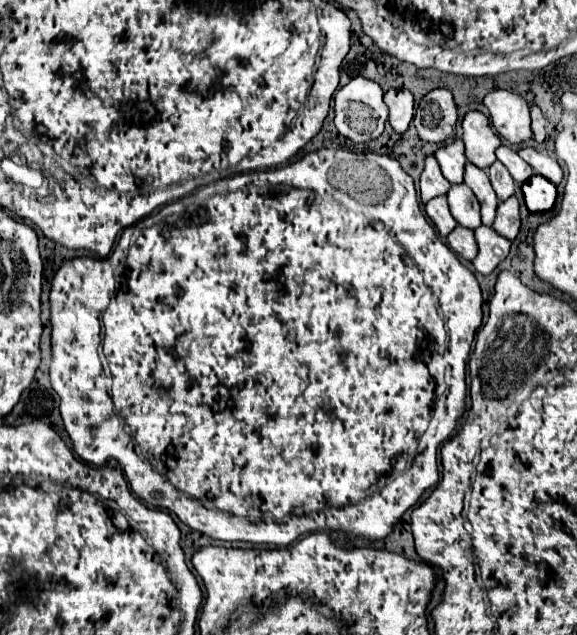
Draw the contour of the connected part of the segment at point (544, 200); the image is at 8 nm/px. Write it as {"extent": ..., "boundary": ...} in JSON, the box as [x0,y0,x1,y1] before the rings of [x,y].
{"extent":[522,174,556,212],"boundary":[[[534,174],[526,186],[522,186],[524,200],[530,212],[546,212],[556,202],[556,186],[552,182],[546,182],[546,178]]]}

